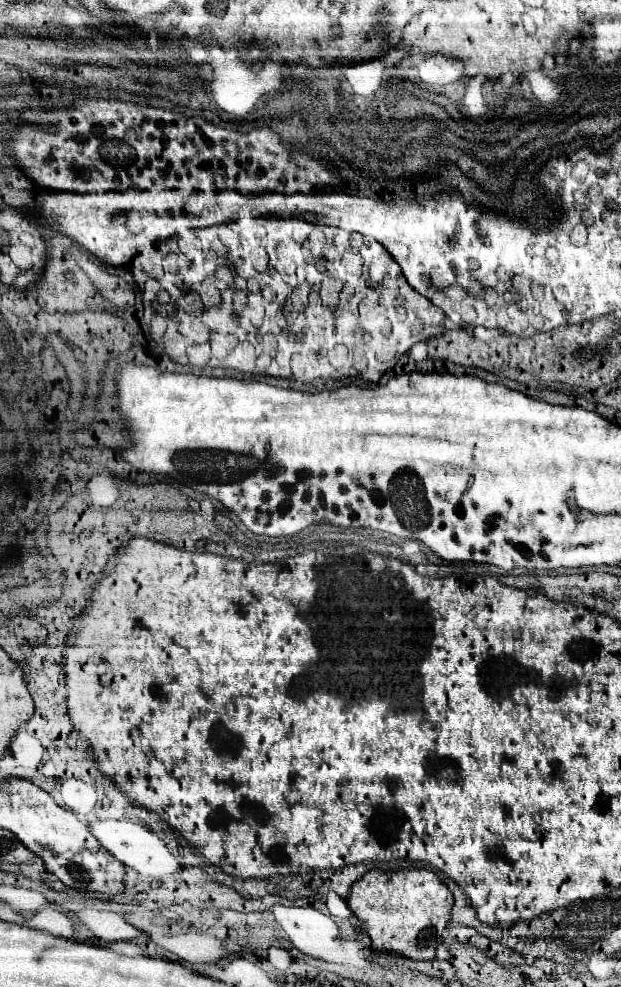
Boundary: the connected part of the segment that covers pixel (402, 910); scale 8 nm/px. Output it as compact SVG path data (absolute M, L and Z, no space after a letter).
M400 869L384 873L368 871L352 885L348 905L362 919L362 929L372 939L374 951L394 951L410 959L434 959L436 945L450 921L454 897L444 881L428 869Z

